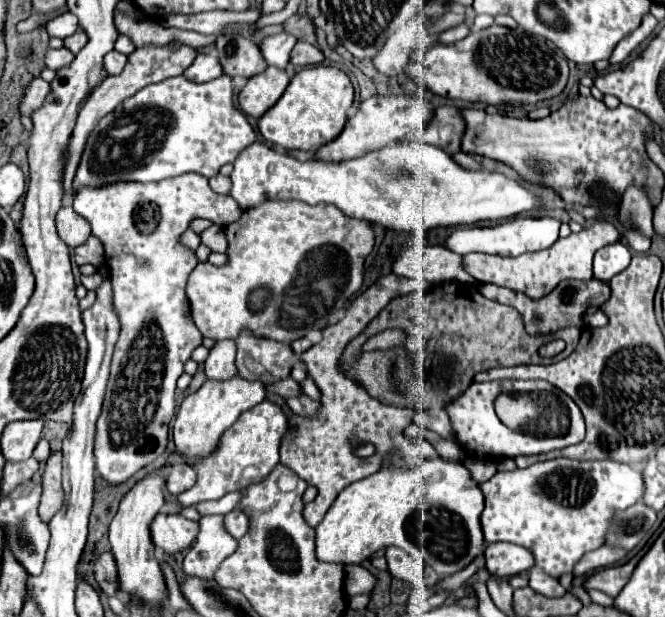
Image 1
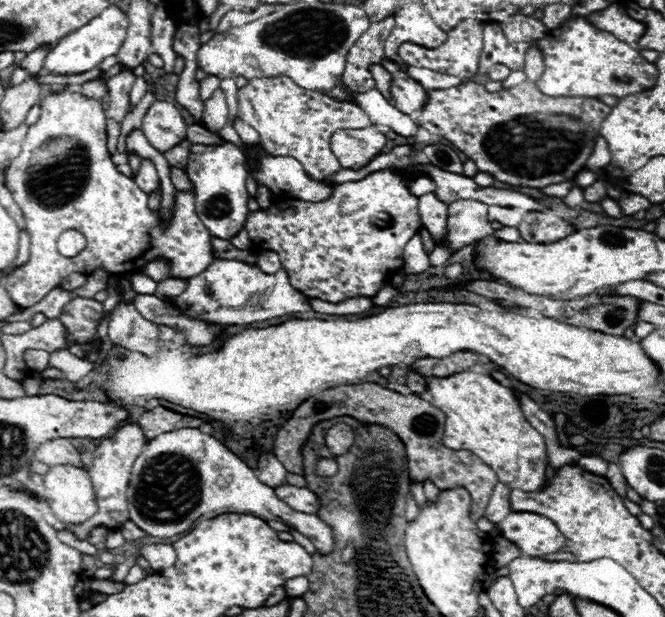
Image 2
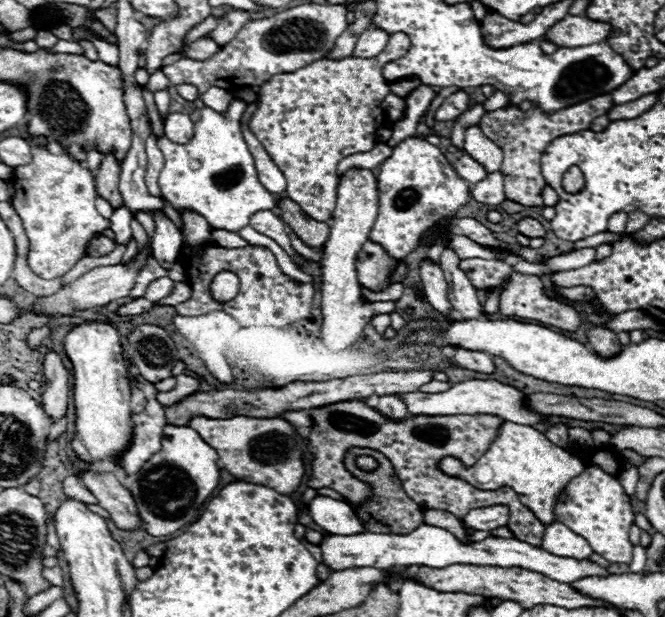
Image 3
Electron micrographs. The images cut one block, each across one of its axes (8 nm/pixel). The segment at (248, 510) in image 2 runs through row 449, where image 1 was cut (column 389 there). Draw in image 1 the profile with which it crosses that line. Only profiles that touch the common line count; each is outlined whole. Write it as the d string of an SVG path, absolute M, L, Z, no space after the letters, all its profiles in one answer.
M266 138L264 139L264 144L254 142L234 162L234 172L230 176L232 178L230 194L240 204L242 210L254 208L266 200L302 200L312 206L320 202L328 202L328 204L338 206L348 216L364 218L374 224L382 224L384 228L418 232L418 230L430 230L438 226L474 224L480 220L506 220L522 212L540 210L544 206L542 196L536 196L534 192L530 192L522 182L512 180L504 174L496 174L496 172L464 170L444 150L430 146L426 142L410 142L410 144L394 142L380 150L368 152L360 158L344 160L338 164L328 164L328 162L318 162L318 160L300 162L288 154L278 154L272 150L272 146L278 144L272 144Z

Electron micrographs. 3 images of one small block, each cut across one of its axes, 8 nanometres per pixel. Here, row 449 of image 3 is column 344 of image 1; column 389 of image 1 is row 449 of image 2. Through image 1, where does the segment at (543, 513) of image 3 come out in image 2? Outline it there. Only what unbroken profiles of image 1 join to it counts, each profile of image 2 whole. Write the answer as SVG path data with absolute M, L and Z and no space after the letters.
M460 372L448 378L428 380L430 404L446 414L442 442L452 450L472 450L488 464L502 484L518 490L538 490L546 478L546 442L524 418L512 388L498 384L488 374Z

